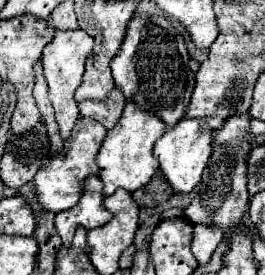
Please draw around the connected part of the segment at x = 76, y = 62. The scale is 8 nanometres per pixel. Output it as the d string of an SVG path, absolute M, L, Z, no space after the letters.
M57 30L53 42L45 46L43 56L41 56L49 98L51 98L51 104L55 108L55 120L59 124L59 132L61 132L63 140L69 138L75 122L79 120L79 110L77 110L77 102L75 102L73 94L75 94L75 90L79 88L79 84L83 80L85 58L87 58L87 54L91 54L91 50L93 50L91 36L85 34L83 30L77 30L77 32L59 32Z

